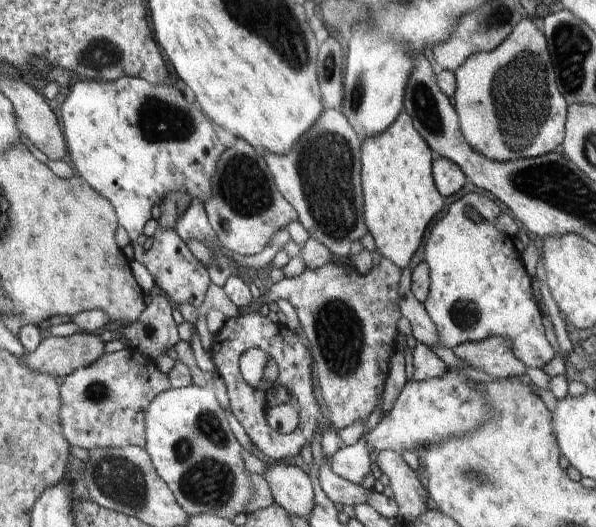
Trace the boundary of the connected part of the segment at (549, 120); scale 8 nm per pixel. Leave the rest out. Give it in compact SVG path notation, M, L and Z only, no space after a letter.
M522 18L497 48L489 52L473 53L454 70L454 75L456 78L454 109L458 114L461 132L471 148L483 156L494 161L509 162L527 157L540 157L553 152L559 144L563 144L569 105L556 85L547 39L533 26L531 20Z

